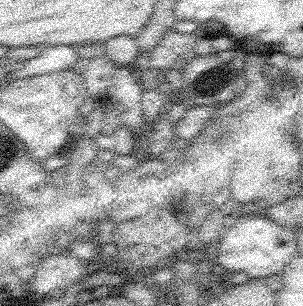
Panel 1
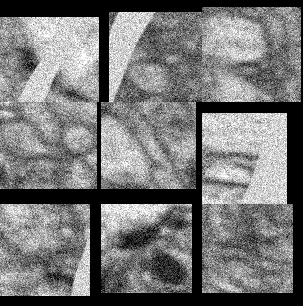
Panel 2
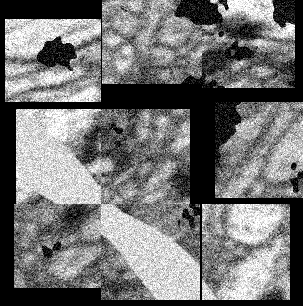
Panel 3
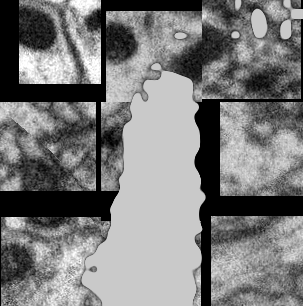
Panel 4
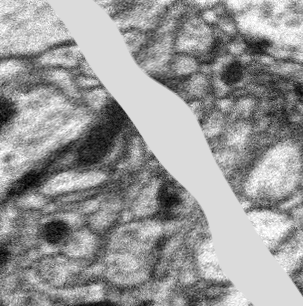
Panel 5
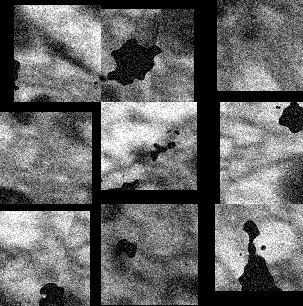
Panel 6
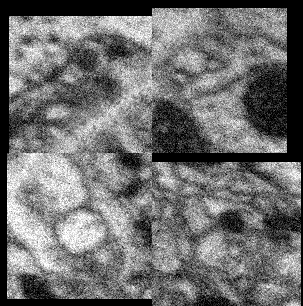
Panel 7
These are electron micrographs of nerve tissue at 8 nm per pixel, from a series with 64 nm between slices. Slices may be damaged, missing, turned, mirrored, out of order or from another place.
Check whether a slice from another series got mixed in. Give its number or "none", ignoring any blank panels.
4

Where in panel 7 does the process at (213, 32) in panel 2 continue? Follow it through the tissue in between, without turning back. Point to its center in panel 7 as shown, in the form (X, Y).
(82, 232)

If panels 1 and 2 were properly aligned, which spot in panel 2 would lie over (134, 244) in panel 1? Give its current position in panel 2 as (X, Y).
(40, 226)

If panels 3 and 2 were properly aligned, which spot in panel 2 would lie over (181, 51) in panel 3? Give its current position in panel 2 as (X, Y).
(17, 161)

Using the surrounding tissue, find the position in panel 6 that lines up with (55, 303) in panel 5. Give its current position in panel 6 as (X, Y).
(25, 187)

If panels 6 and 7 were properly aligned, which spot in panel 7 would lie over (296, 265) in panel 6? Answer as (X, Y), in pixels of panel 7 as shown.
(99, 254)

